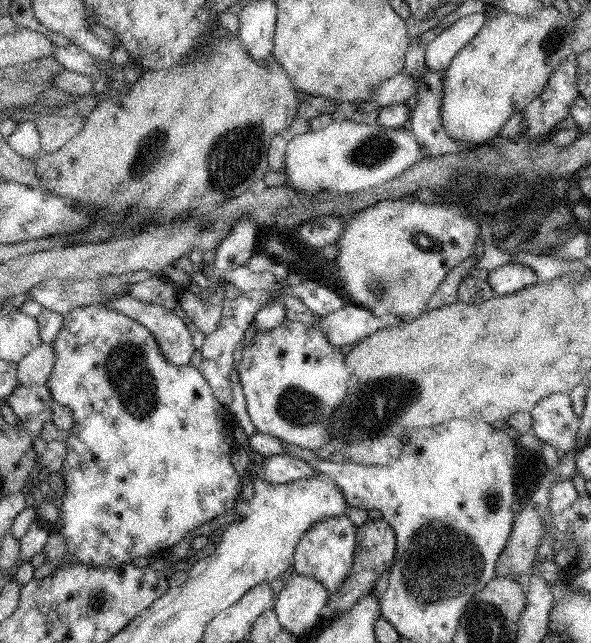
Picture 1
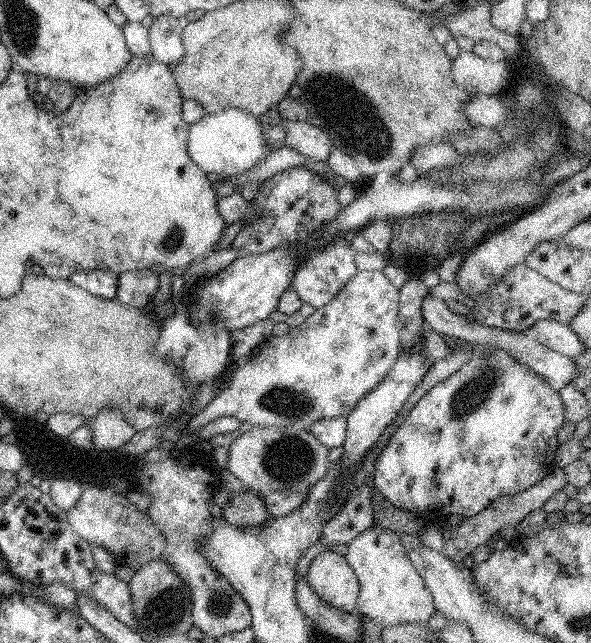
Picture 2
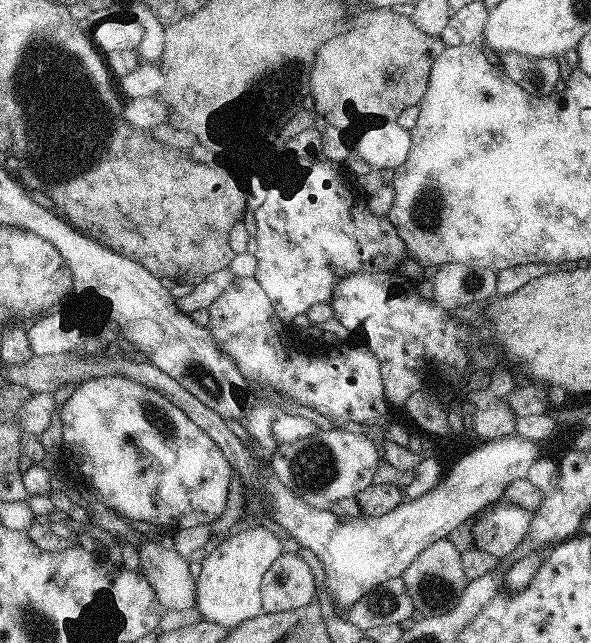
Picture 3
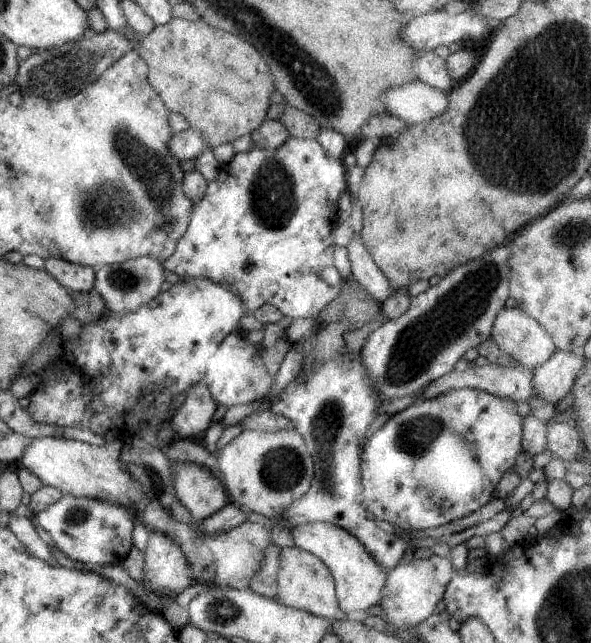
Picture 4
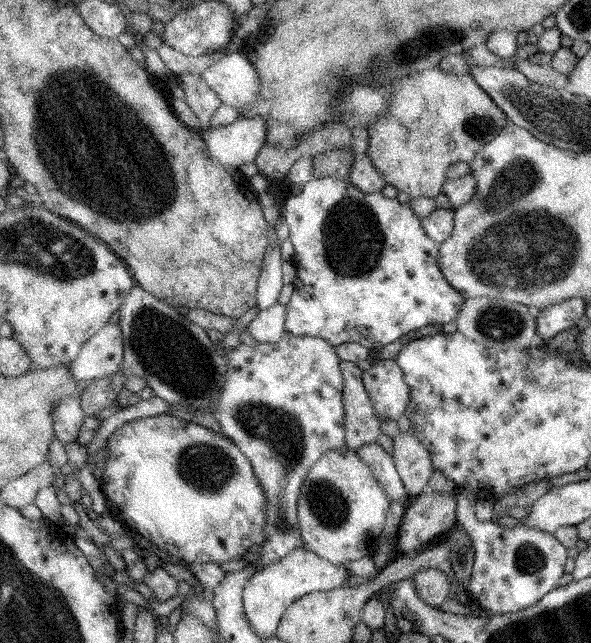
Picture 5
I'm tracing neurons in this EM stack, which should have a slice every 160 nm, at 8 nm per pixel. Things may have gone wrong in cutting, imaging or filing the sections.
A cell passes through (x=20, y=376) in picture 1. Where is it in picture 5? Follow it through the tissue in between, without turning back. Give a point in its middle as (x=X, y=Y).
(x=102, y=357)

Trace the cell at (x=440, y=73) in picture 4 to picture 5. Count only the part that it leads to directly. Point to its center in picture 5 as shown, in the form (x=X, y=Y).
(x=199, y=97)

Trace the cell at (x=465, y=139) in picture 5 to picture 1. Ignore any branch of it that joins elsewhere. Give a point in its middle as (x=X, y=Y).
(x=339, y=43)

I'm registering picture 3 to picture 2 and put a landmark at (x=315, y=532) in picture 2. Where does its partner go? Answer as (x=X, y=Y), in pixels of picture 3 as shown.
(x=299, y=535)

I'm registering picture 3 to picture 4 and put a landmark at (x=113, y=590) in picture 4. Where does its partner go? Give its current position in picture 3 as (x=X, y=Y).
(x=473, y=582)

